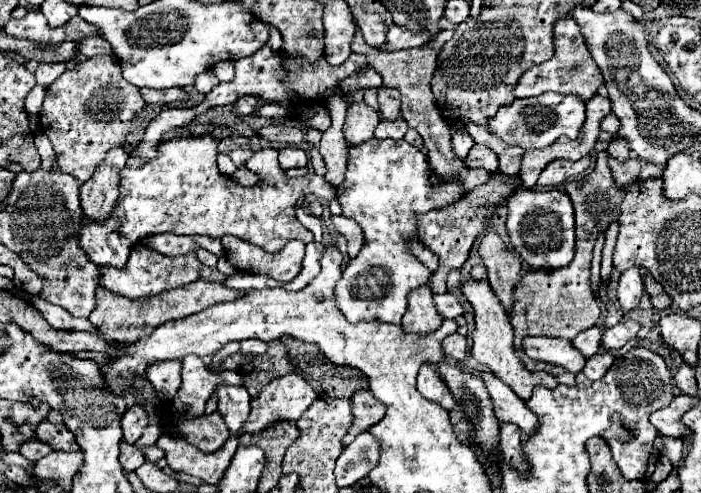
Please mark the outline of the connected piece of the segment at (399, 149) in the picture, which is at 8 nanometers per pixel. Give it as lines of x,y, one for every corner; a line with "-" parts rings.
373,138
373,140
367,140
365,144
357,144
357,146
351,146
351,148
349,148
347,172
345,172
343,184
337,188
337,200
339,200
341,208
343,208
343,216
345,216
345,218
353,218
353,220
363,228
363,234
365,234
365,244
363,244
361,252
357,254
357,258
351,258
351,260
347,262
347,266
345,266
345,270
343,270
343,276
341,276
341,280
339,280
339,286
337,286
337,308
345,314
345,318
347,318
349,322
355,324
355,322
361,322
361,320
379,320
379,322
401,324
401,318
403,318
403,314
405,314
405,310
407,310
407,292
429,282
432,272
421,262
417,262
417,258
413,258
411,252
409,252
409,248
407,248
409,238
417,238
417,214
425,214
425,212
429,212
429,210
433,210
433,208
443,208
443,206
447,206
447,204
457,202
457,200
463,198
463,188
461,188
459,182
439,182
439,184
433,186
433,184
429,182
429,176
431,176
431,168
429,168
427,158
421,154
421,150
413,148
413,146
411,146
409,142
405,142
405,140
395,142
395,140
377,140
377,138

